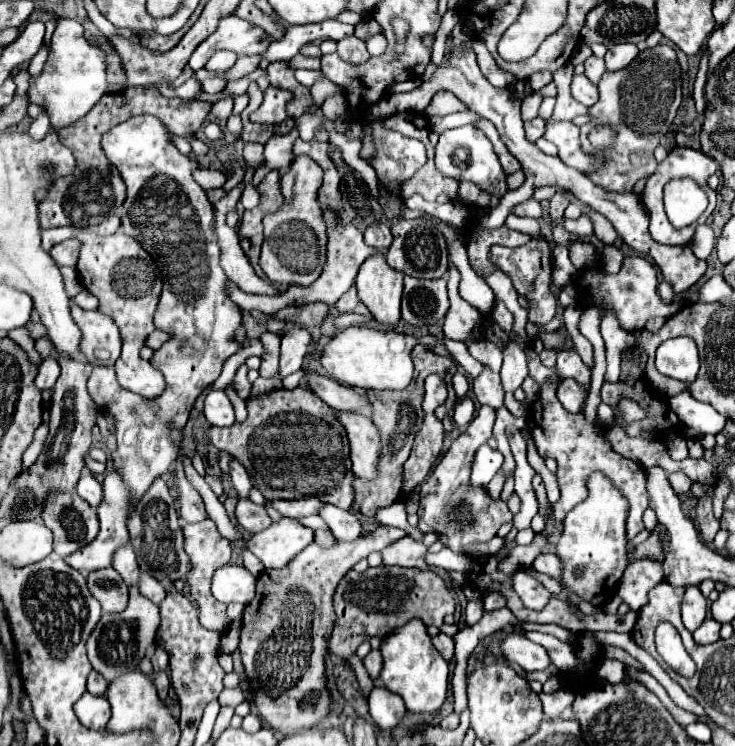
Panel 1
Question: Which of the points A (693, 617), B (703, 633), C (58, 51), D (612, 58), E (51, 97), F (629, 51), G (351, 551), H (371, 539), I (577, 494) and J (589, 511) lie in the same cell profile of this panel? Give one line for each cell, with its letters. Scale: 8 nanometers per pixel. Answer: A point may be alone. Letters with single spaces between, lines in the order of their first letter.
A
B
C E
D F
G H
I
J

